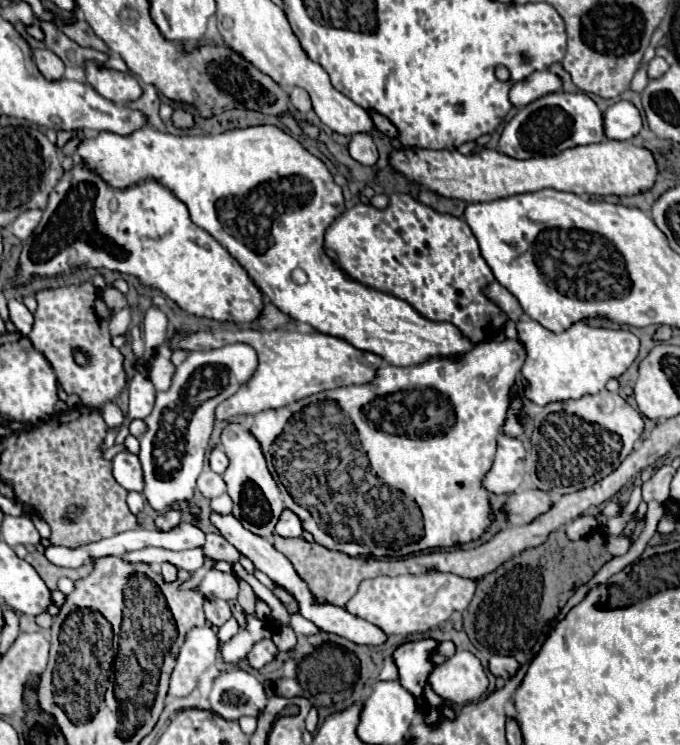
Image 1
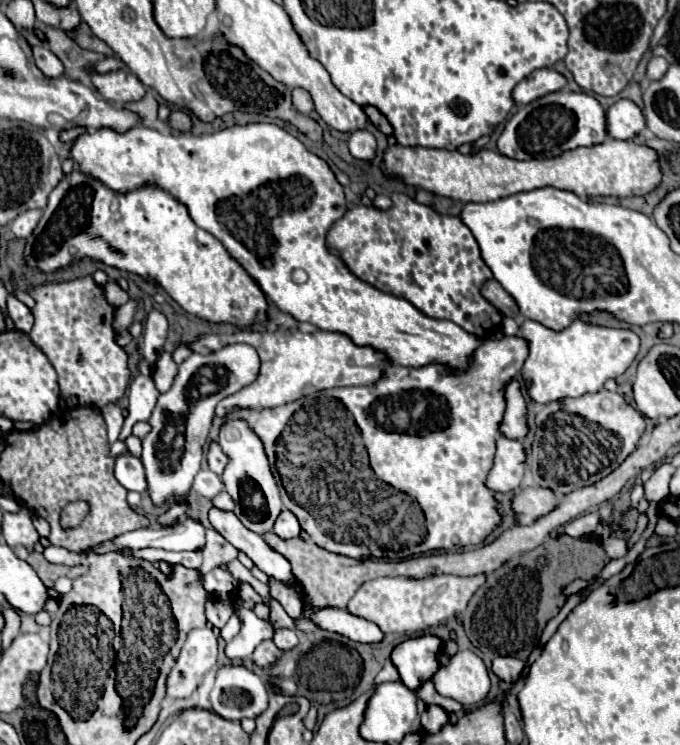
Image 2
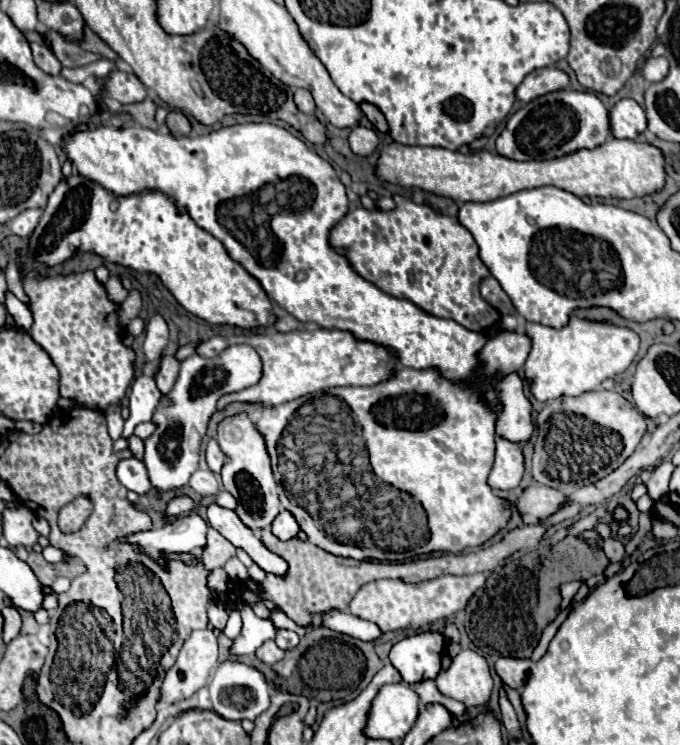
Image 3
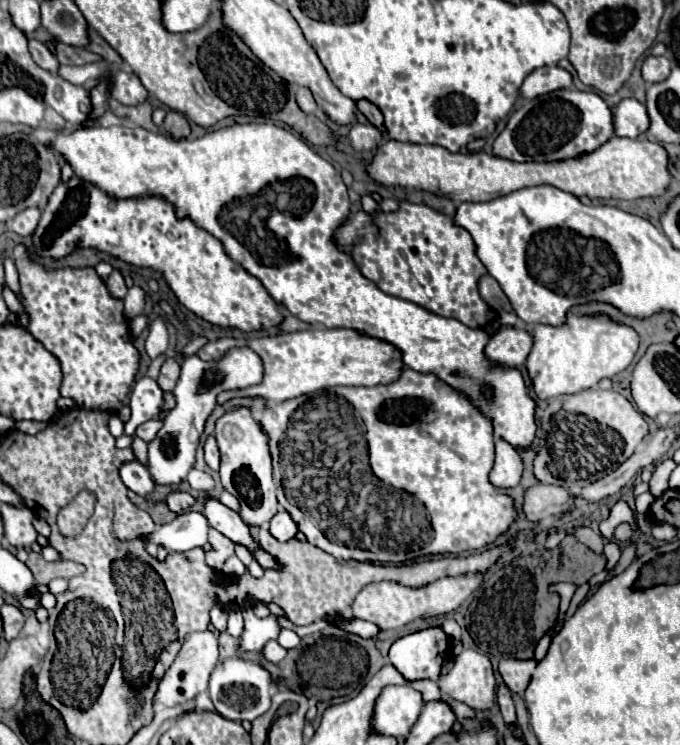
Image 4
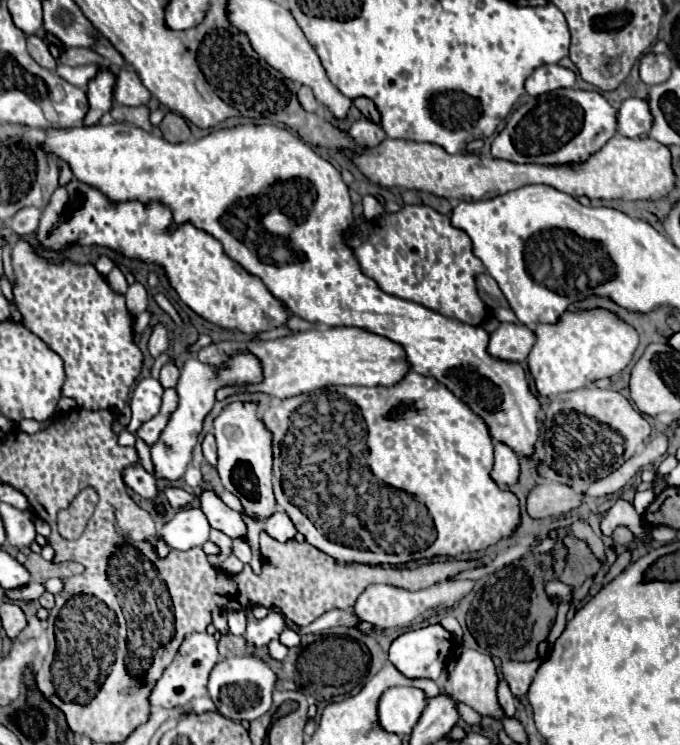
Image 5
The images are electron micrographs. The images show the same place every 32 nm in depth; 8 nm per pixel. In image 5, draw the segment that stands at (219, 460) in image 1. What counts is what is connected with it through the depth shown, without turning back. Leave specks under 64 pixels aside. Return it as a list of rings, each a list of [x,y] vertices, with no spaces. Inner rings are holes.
[[[208,432],[202,440],[202,452],[204,452],[204,458],[208,464],[216,466],[216,442],[214,442],[214,436]]]

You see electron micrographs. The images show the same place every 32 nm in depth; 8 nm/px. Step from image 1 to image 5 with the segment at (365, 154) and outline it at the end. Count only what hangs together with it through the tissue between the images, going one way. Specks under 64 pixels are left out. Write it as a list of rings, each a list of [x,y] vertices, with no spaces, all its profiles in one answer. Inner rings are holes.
[[[368,118],[356,120],[352,124],[352,128],[350,128],[350,136],[356,140],[358,146],[376,146],[386,138],[380,124],[376,124],[376,122],[368,120]]]

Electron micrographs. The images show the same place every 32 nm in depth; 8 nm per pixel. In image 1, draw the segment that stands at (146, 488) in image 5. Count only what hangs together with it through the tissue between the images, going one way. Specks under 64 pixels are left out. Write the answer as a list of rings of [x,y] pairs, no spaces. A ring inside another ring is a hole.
[[[124,450],[124,452],[116,454],[112,462],[114,462],[114,478],[116,478],[116,482],[120,486],[124,486],[126,490],[142,492],[142,488],[144,488],[144,474],[142,474],[138,456],[134,456],[128,450]]]

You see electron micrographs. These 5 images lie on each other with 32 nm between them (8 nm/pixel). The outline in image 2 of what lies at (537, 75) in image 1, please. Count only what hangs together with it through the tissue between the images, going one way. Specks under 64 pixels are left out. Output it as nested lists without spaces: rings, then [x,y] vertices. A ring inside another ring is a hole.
[[[542,68],[532,72],[530,76],[526,76],[516,88],[514,88],[514,102],[518,104],[528,104],[544,94],[562,90],[566,86],[566,78],[556,72],[554,68]]]

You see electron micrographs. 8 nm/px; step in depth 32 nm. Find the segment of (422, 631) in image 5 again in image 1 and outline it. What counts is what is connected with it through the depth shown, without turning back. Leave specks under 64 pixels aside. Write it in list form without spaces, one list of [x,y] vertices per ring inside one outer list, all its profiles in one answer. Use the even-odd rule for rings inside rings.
[[[434,638],[404,642],[394,652],[394,662],[400,672],[400,684],[416,696],[418,702],[422,700],[422,688],[426,686],[428,672],[432,672],[434,662],[432,654],[436,652],[438,642]]]

